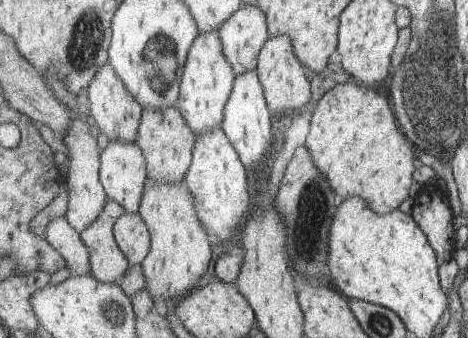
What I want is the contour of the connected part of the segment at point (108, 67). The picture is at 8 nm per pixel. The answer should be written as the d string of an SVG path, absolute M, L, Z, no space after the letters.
M108 61L95 75L90 88L87 91L88 109L92 123L104 132L109 141L128 140L136 141L139 135L139 127L143 119L143 105L136 96L126 87L124 80L117 75L115 67Z

